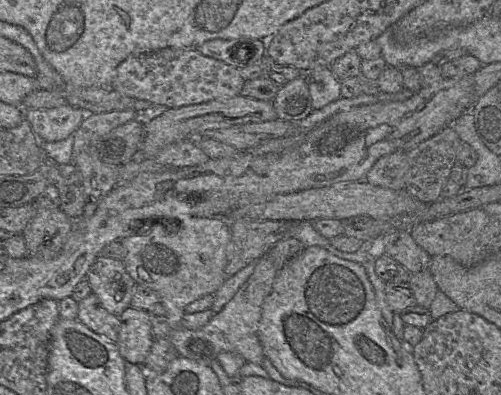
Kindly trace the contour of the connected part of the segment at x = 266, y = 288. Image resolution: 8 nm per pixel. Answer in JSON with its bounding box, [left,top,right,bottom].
[151,255,277,365]

